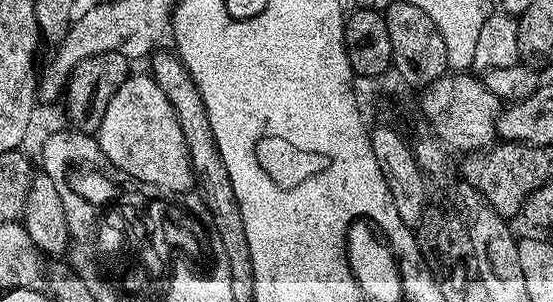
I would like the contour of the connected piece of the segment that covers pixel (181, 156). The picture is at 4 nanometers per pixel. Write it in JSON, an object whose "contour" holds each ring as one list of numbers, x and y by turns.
{"contour":[[128,74,117,93,113,93,109,109,105,109,97,138,107,160,129,177,140,179,164,193,192,190,195,174,191,171,185,133,181,133,181,125,177,125,169,97,161,93,161,85,157,85,150,74]]}

